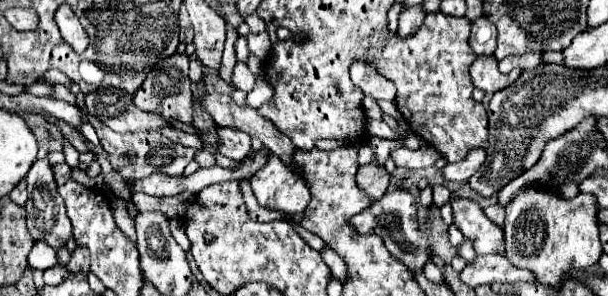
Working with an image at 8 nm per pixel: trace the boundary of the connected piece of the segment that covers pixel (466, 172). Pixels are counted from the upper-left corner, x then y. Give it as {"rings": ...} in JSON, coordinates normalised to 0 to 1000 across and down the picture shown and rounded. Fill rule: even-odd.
{"rings":[[[780,503],[760,544],[737,551],[727,571],[727,598],[734,611],[743,611],[743,618],[766,618],[786,578],[786,564],[796,551],[796,537],[799,537],[799,510],[796,503]]]}

